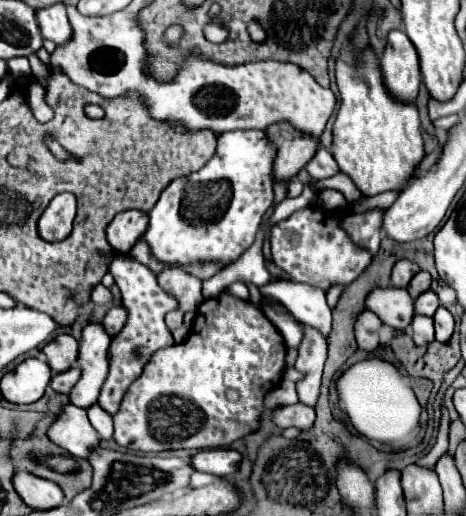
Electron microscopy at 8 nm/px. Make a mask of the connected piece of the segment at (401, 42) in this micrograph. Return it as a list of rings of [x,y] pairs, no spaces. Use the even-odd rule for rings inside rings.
[[[391,31],[381,57],[381,75],[385,89],[401,103],[413,103],[421,85],[419,55],[403,31]]]

